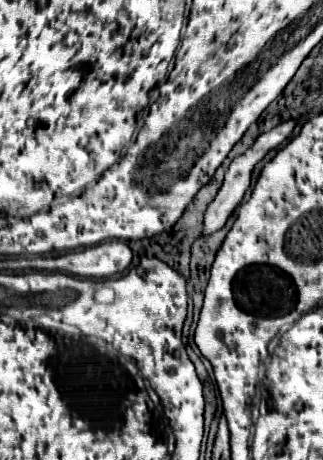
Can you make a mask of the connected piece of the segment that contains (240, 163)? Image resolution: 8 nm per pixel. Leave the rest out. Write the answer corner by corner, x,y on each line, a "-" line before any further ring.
288,120
288,122
284,122
284,124
276,126
276,128
272,128
270,132
260,134
260,138
252,144
252,148
248,148
242,156
238,156
238,158
232,160
232,164
230,164
230,168
228,168
228,172
226,172
226,178
224,178
224,182
222,182
222,188
218,190
214,202
212,202
212,204
208,206
208,210
206,210
206,216
204,216
204,236
208,236
208,234
220,230
220,228
226,224
226,220
230,218
230,214
234,212
234,208
240,204
242,196
244,196
246,190
250,188
252,172
254,172
256,164
258,164
270,150
274,150
278,144
282,144
282,142
290,136
290,132
294,130
294,126
296,126
296,122
294,122
294,120

